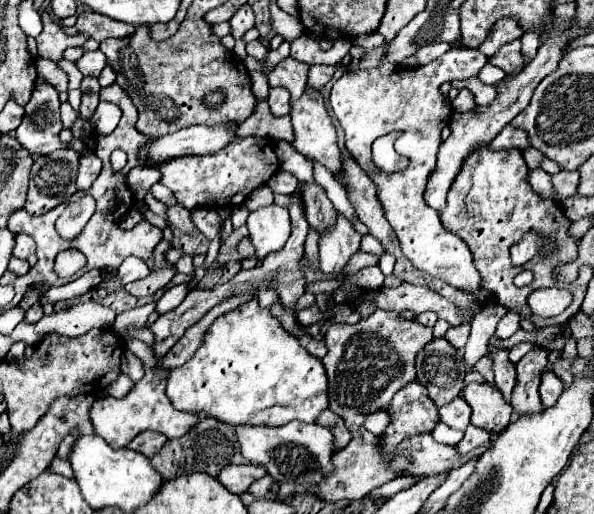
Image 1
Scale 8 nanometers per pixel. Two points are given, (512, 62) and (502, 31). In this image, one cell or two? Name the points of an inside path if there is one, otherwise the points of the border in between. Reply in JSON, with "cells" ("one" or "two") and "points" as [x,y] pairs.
{"cells":"two","points":[[488,58],[491,58],[492,55],[495,55],[499,51],[499,48],[501,46],[504,46],[507,42],[520,38]]}

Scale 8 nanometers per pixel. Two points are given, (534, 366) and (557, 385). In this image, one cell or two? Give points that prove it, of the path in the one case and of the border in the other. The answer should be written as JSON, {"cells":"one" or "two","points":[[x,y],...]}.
{"cells":"two","points":[[544,408],[543,403],[540,399],[539,386],[541,385],[541,378],[543,372],[545,372],[545,370],[550,369]]}

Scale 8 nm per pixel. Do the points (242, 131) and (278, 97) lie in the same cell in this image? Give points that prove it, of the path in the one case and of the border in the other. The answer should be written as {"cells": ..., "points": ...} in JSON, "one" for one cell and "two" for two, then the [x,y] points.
{"cells":"two","points":[[266,100],[269,103],[271,112],[276,117],[290,115]]}

